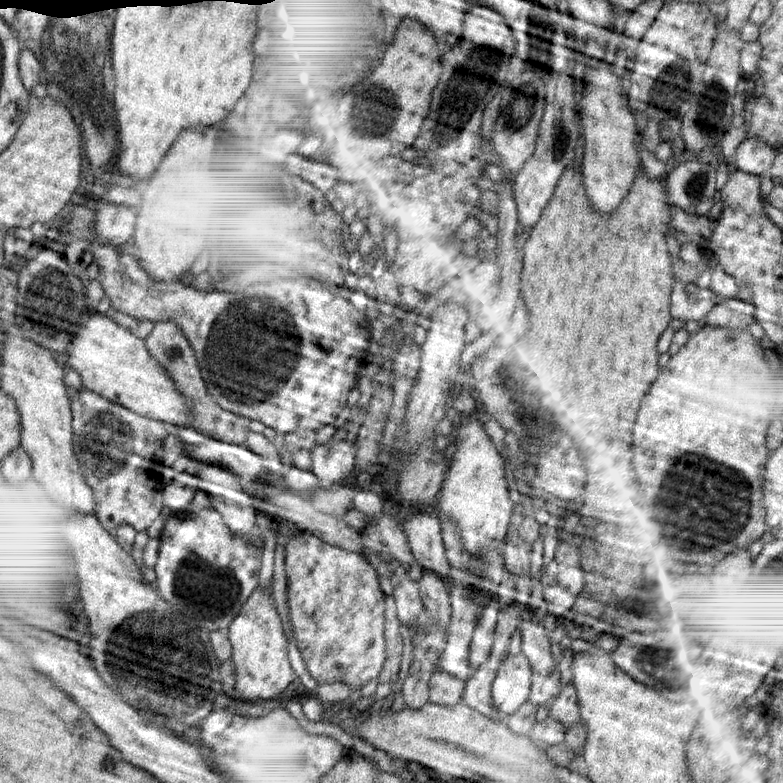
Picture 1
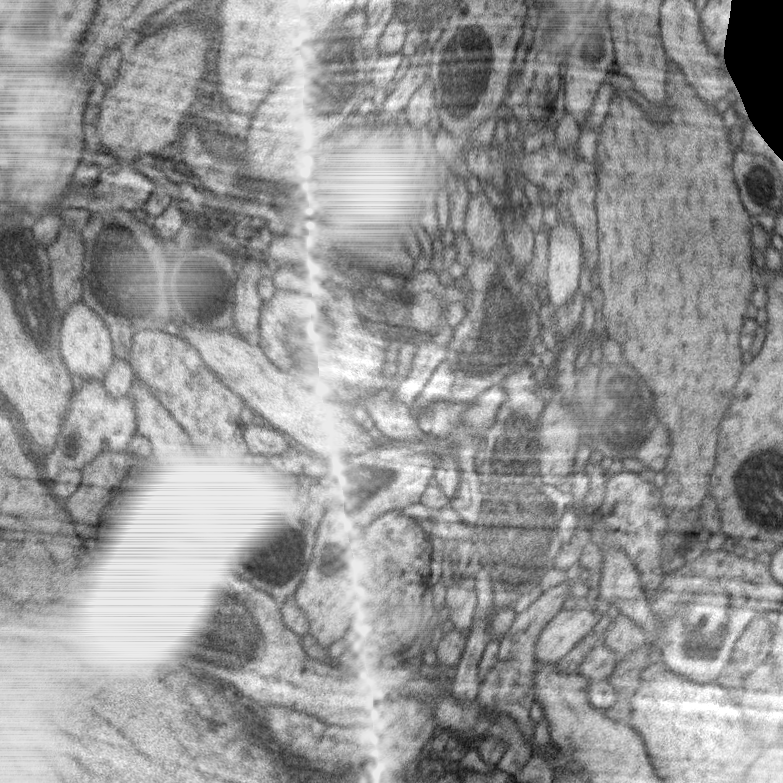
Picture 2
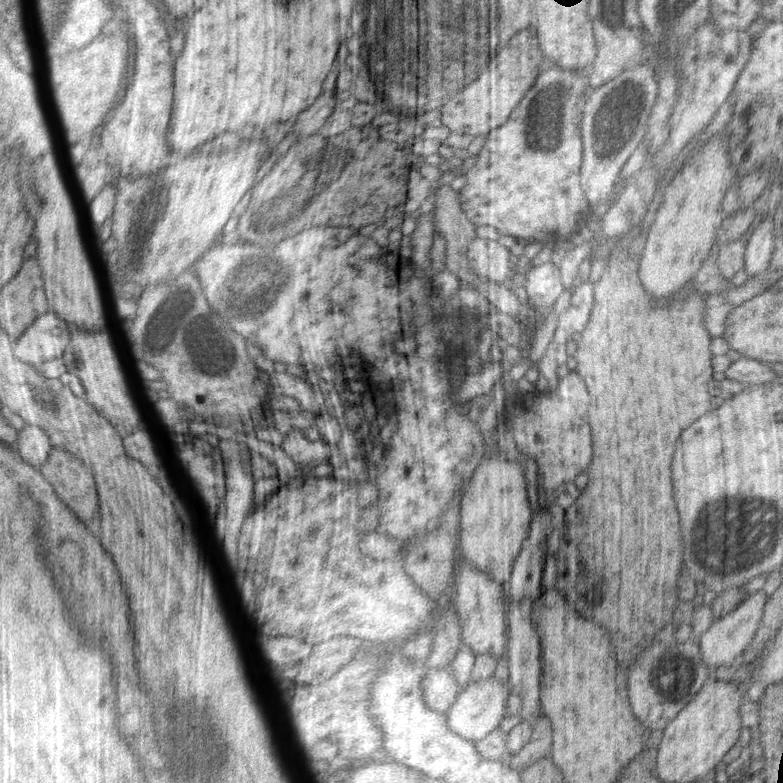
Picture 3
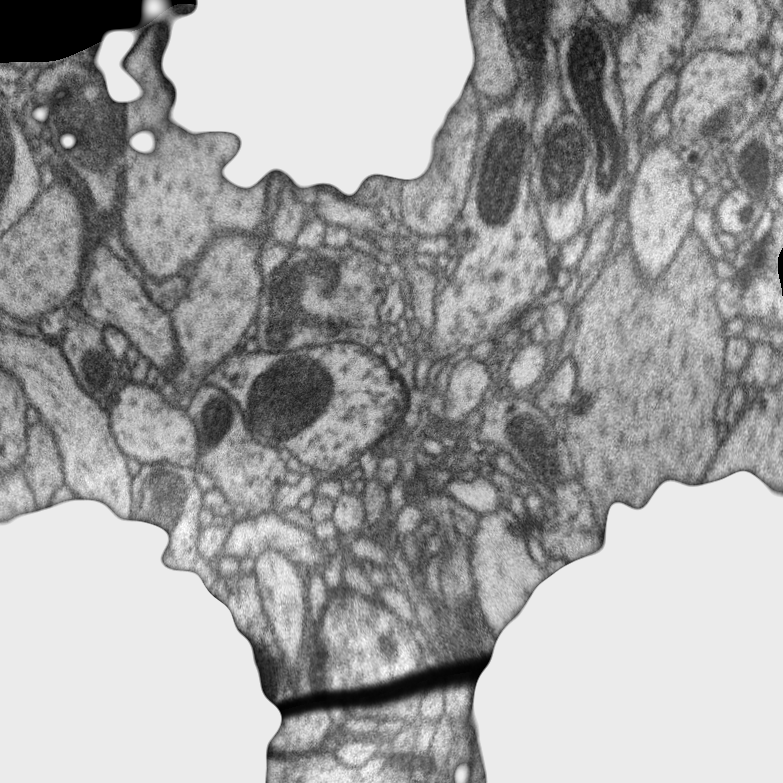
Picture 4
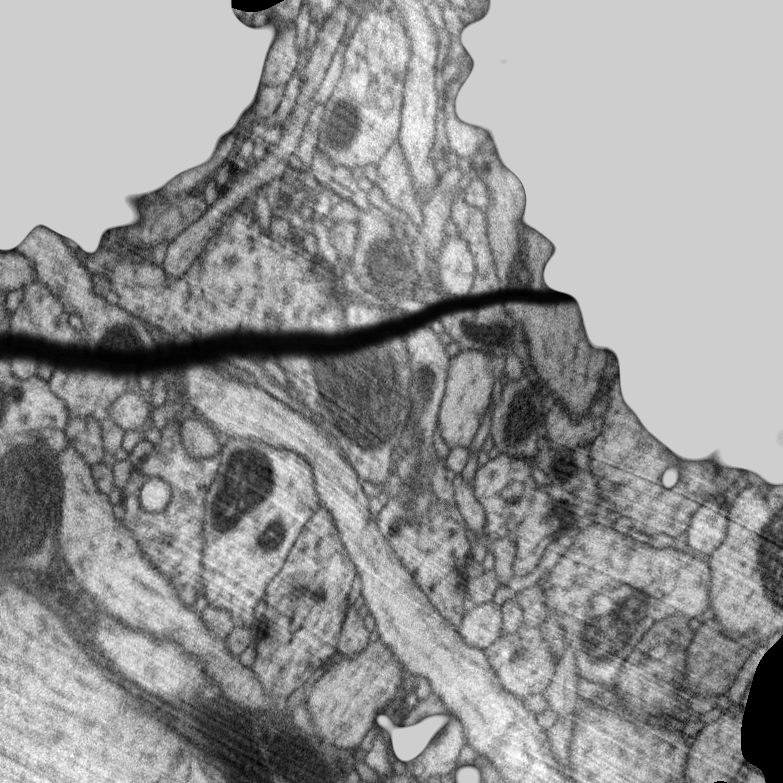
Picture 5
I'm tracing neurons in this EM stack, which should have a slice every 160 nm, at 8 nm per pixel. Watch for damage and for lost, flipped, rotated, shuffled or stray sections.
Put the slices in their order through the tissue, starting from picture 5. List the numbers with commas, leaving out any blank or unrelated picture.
5, 2, 1, 4, 3

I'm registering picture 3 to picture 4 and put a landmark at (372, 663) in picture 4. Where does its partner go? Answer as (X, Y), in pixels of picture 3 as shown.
(328, 524)

